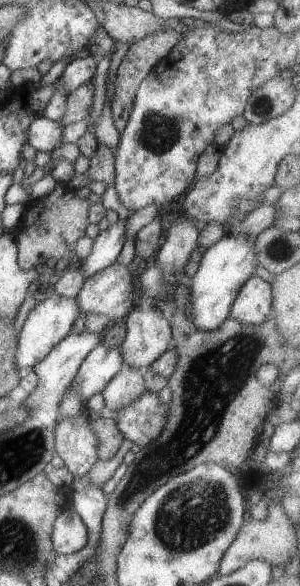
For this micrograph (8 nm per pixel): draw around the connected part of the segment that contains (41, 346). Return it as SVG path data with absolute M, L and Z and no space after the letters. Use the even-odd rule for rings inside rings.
M49 292L45 301L38 302L30 310L21 332L18 334L16 352L16 365L18 370L23 367L34 367L47 353L60 341L63 340L80 316L80 306L77 297L67 298Z

